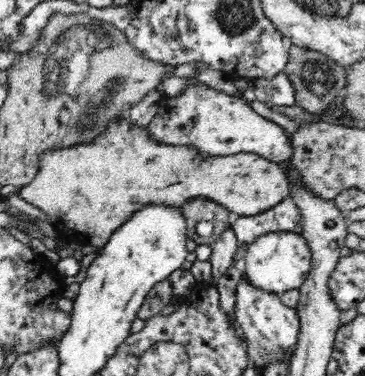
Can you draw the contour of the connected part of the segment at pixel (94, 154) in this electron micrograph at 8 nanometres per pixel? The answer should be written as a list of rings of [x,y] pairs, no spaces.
[[[126,116],[113,122],[94,142],[45,152],[40,157],[37,175],[28,186],[19,189],[19,197],[43,209],[49,215],[57,235],[62,237],[65,243],[75,243],[79,238],[79,241],[92,240],[92,247],[98,247],[107,242],[109,235],[117,227],[121,227],[134,211],[147,203],[183,207],[189,199],[206,197],[217,201],[230,212],[247,217],[271,209],[281,199],[285,199],[289,191],[291,185],[287,181],[285,169],[256,153],[236,153],[223,157],[201,156],[195,148],[167,146],[151,140],[145,128],[131,125],[129,117]]]

